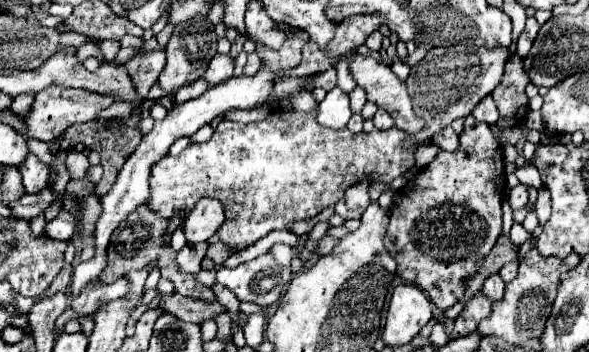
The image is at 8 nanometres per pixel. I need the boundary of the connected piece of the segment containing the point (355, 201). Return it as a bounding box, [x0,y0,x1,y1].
[336,175,370,219]

